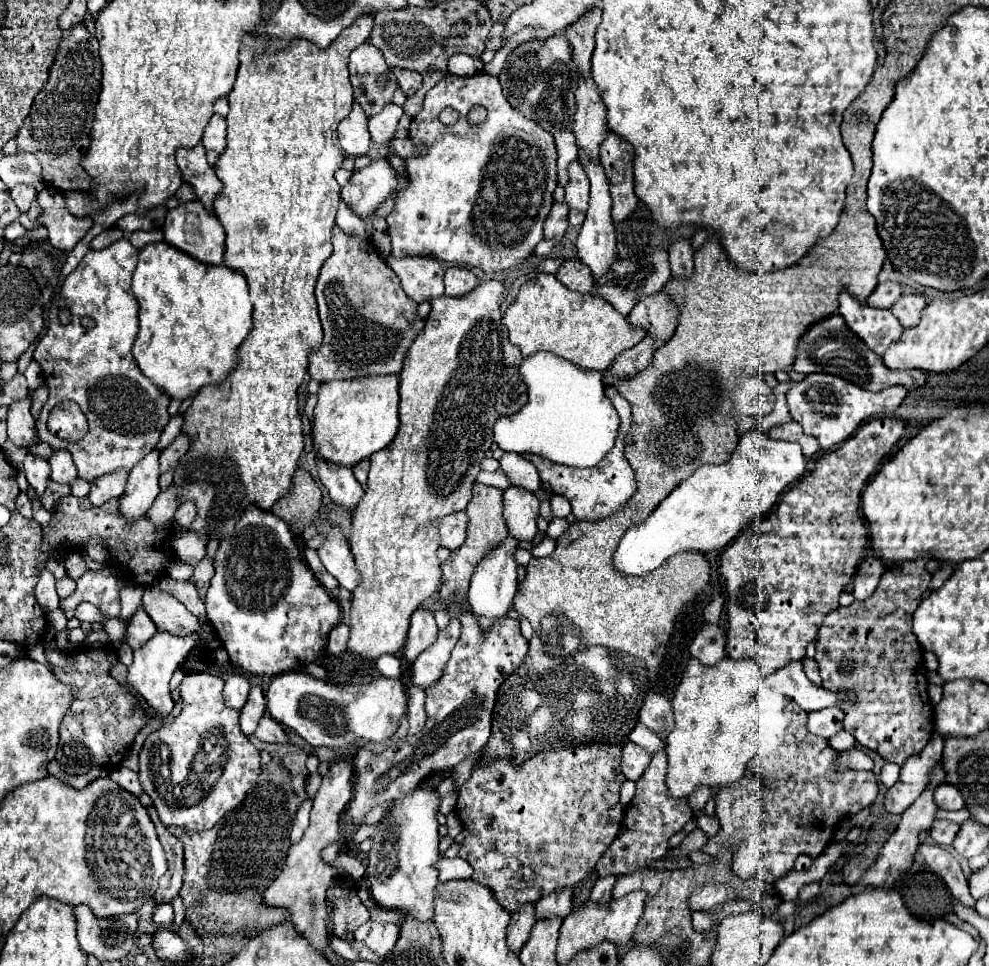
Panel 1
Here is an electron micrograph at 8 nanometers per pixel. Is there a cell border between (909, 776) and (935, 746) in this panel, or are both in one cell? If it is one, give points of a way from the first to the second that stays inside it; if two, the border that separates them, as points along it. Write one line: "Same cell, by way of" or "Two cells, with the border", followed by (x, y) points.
Same cell, by way of (910, 777)

